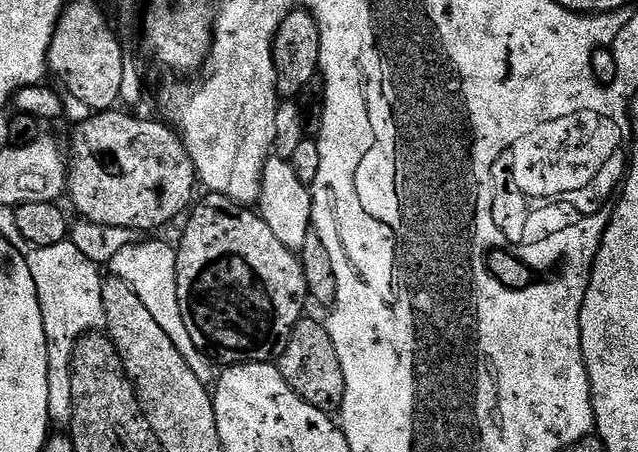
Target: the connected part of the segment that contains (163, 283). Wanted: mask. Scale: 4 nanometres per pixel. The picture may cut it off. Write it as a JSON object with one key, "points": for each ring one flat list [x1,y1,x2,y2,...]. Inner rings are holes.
{"points":[[142,239,120,250,107,267,112,276,127,282,129,287,136,291,141,303,144,303,146,309,149,310,149,315,160,324,165,335,168,335,177,351,184,356,185,363,192,368,193,375,206,385,212,384,217,377,214,362,193,343,181,316,180,301,177,299,176,248,163,241]]}

